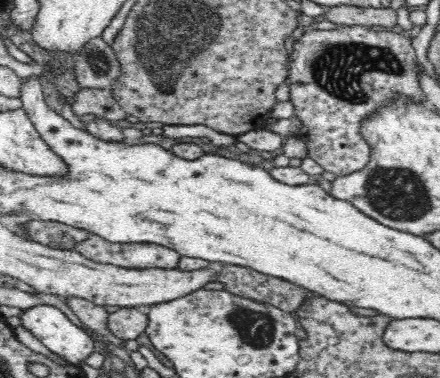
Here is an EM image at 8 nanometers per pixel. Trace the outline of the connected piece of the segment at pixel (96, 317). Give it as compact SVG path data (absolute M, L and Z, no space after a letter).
M71 296L65 298L65 303L86 326L103 335L111 343L119 345L120 339L113 336L105 324L108 313L103 306L95 305L95 303L81 297Z

